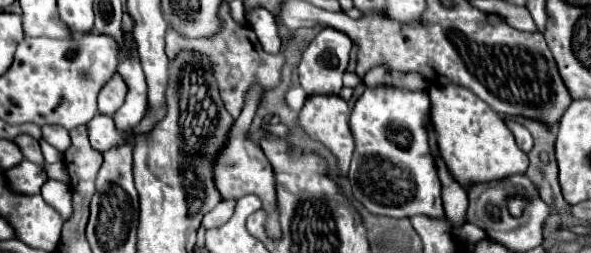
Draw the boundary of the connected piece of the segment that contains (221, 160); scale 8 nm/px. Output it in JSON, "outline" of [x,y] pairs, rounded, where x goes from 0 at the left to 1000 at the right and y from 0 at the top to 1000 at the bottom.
{"outline":[[[425,336],[425,352],[415,375],[415,423],[411,423],[408,455],[398,470],[398,494],[391,510],[387,565],[367,621],[364,723],[367,723],[367,747],[371,747],[377,787],[404,787],[404,779],[421,771],[421,763],[438,771],[442,794],[445,794],[445,826],[455,842],[452,921],[459,937],[472,937],[475,921],[472,921],[472,874],[469,874],[469,834],[465,834],[465,700],[462,700],[462,660],[452,636],[452,621],[445,613],[445,597],[415,542],[415,526],[418,526],[418,510],[421,510],[421,494],[428,478],[428,455],[435,439],[438,407],[442,407],[442,383],[445,383],[445,344]]]}

